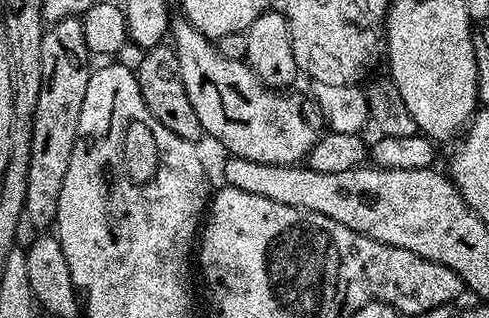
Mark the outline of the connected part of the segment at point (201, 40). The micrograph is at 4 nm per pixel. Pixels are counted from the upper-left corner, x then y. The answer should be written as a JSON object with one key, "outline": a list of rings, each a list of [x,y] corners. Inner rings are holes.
{"outline":[[[186,17],[171,18],[169,34],[179,58],[188,101],[192,101],[196,117],[200,117],[203,132],[211,135],[220,146],[227,147],[231,156],[257,163],[290,165],[297,160],[294,159],[297,155],[305,156],[314,146],[316,134],[302,116],[301,109],[292,100],[281,99],[278,96],[281,94],[258,82],[245,62],[224,57],[224,53],[220,53],[205,33],[198,31]]]}

